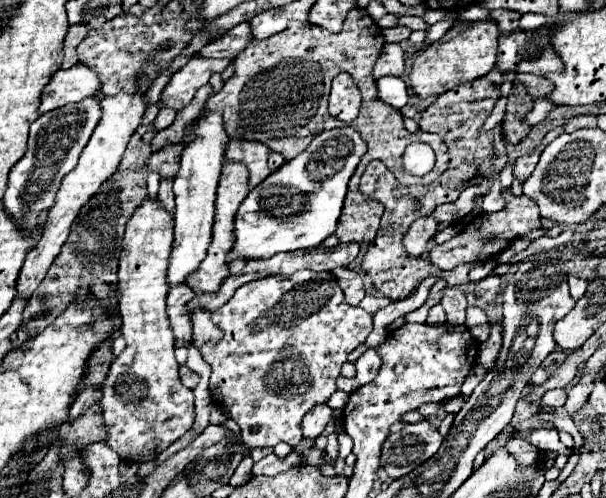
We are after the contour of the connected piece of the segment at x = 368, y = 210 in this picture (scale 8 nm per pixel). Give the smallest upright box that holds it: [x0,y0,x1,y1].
[335,185,383,245]

